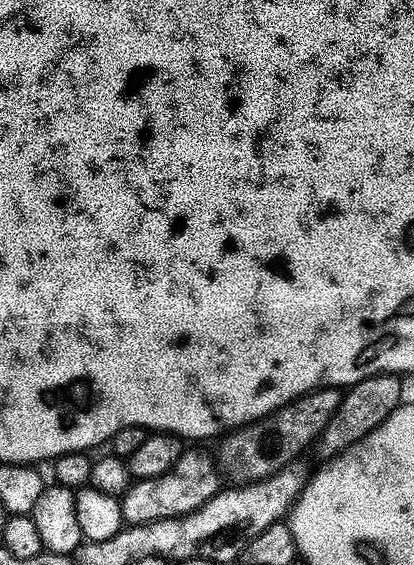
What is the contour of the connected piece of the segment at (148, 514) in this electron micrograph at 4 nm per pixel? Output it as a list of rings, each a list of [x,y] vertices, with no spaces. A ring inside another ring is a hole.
[[[185,451],[184,457],[177,462],[172,472],[162,474],[162,478],[150,478],[133,483],[128,493],[122,497],[125,521],[132,526],[153,524],[159,520],[189,516],[206,506],[222,490],[222,468],[217,457],[213,453],[212,456],[208,452]]]

